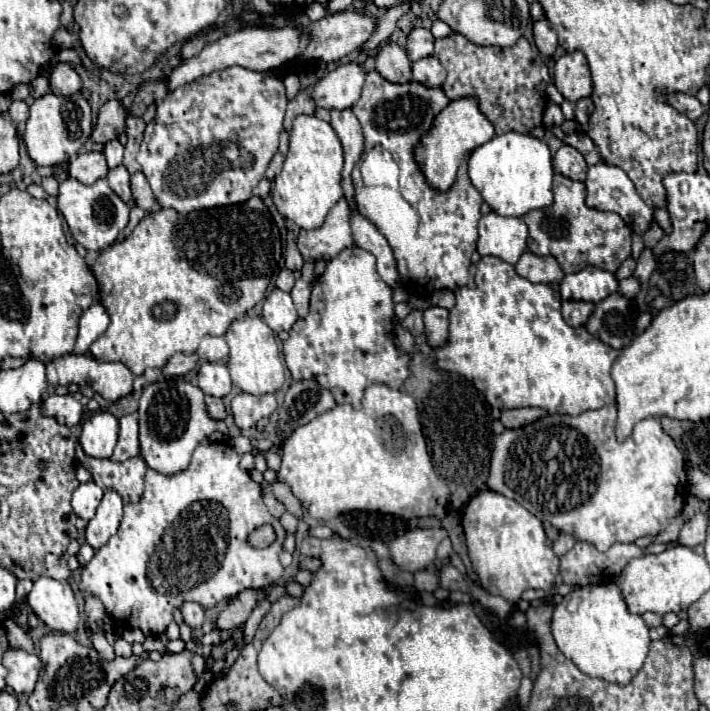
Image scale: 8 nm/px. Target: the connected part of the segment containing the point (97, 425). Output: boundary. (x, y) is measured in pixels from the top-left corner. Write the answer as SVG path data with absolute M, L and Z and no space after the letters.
M92 412L80 434L80 444L84 452L92 458L110 458L118 440L118 420L110 412Z

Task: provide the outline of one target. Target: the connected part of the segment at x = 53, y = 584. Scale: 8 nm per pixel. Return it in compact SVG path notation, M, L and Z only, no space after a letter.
M48 576L34 580L30 594L26 596L28 608L56 632L74 634L80 622L76 596L68 582L60 582Z

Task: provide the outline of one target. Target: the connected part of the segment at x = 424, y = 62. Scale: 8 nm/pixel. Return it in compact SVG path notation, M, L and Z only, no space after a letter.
M426 56L426 58L416 60L412 64L412 72L414 72L414 80L428 88L438 88L446 80L446 70L438 62L436 56Z

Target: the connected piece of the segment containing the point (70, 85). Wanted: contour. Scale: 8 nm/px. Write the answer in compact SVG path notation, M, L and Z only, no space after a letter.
M58 62L50 72L50 88L58 96L70 96L70 94L80 92L82 82L70 64Z

